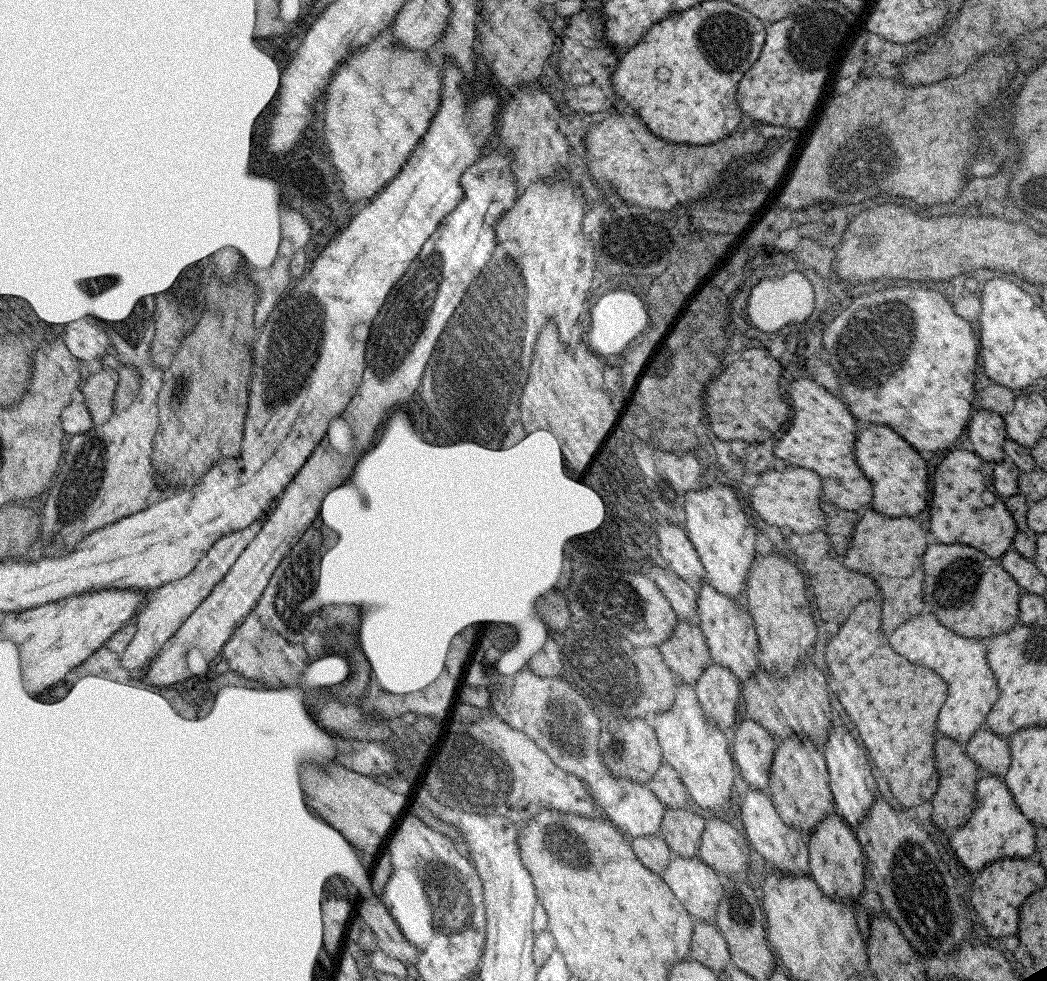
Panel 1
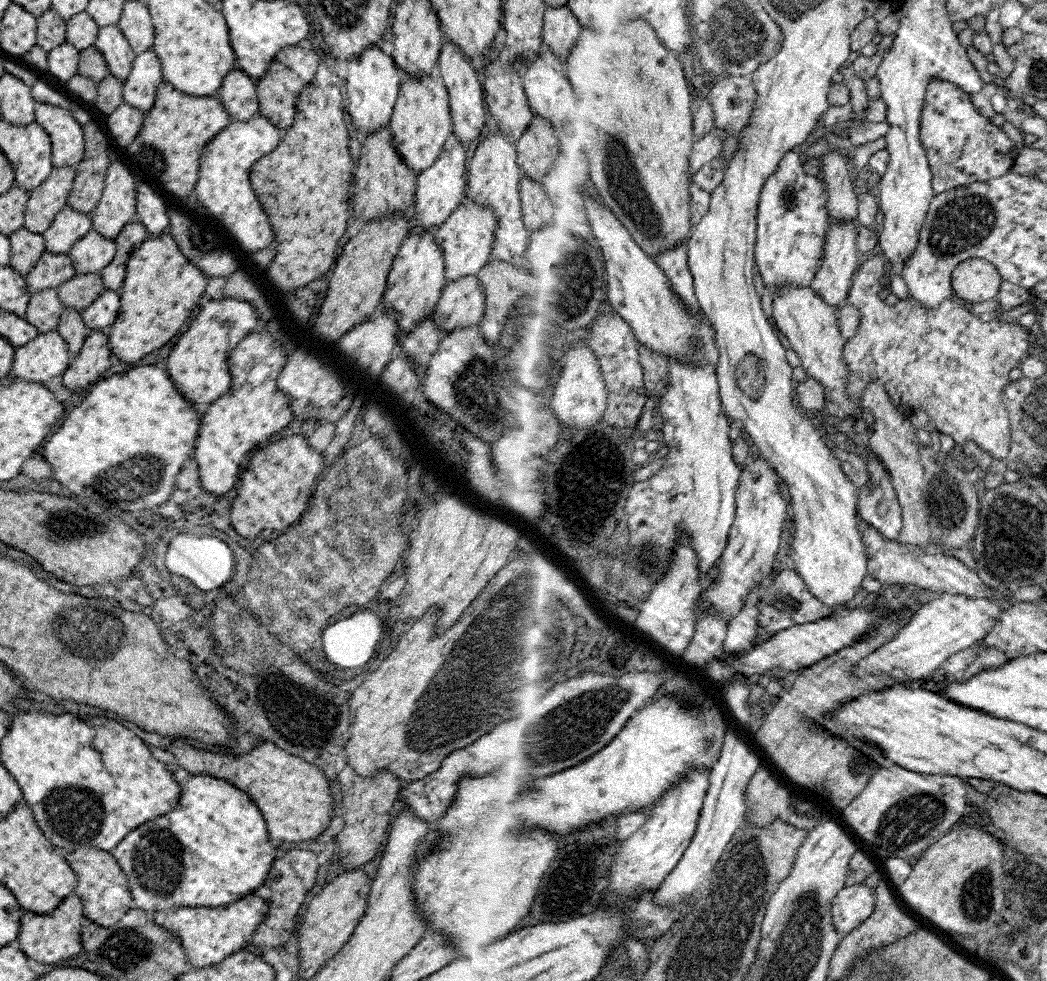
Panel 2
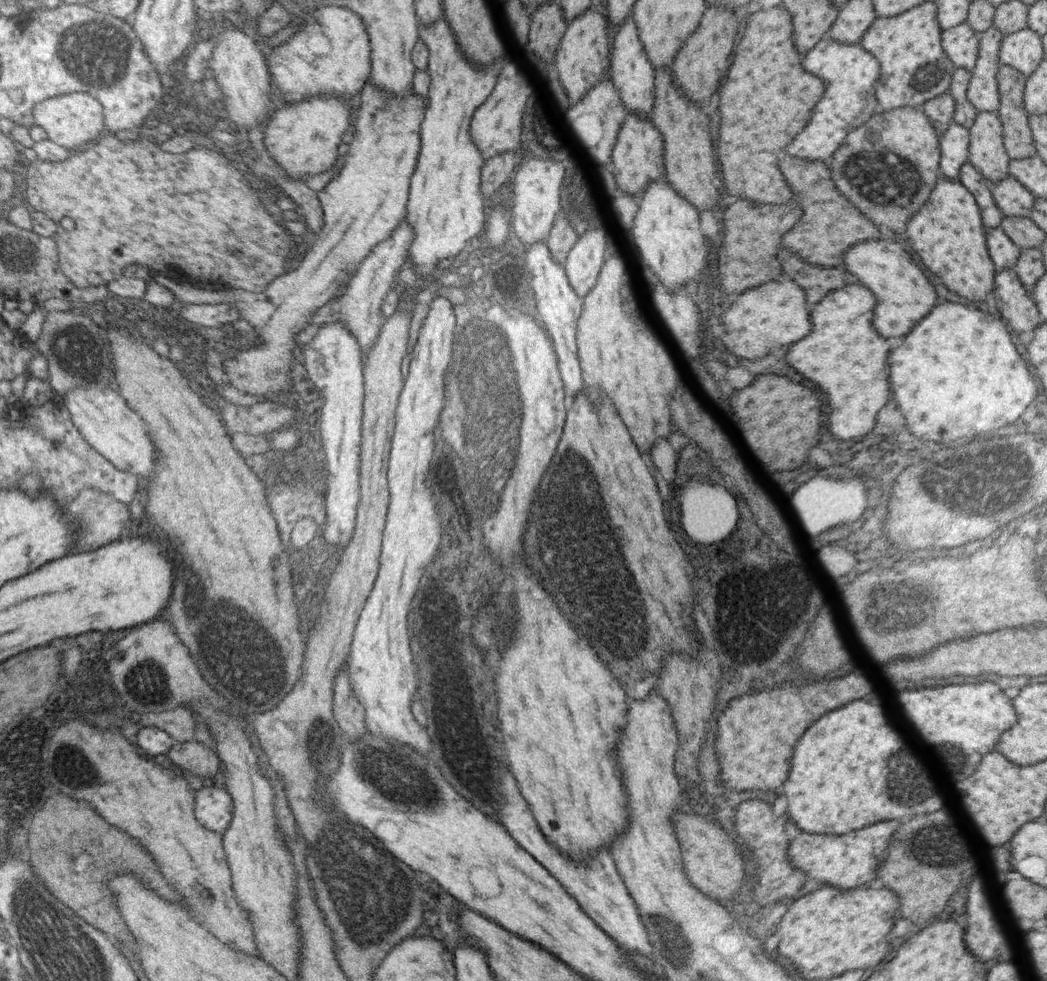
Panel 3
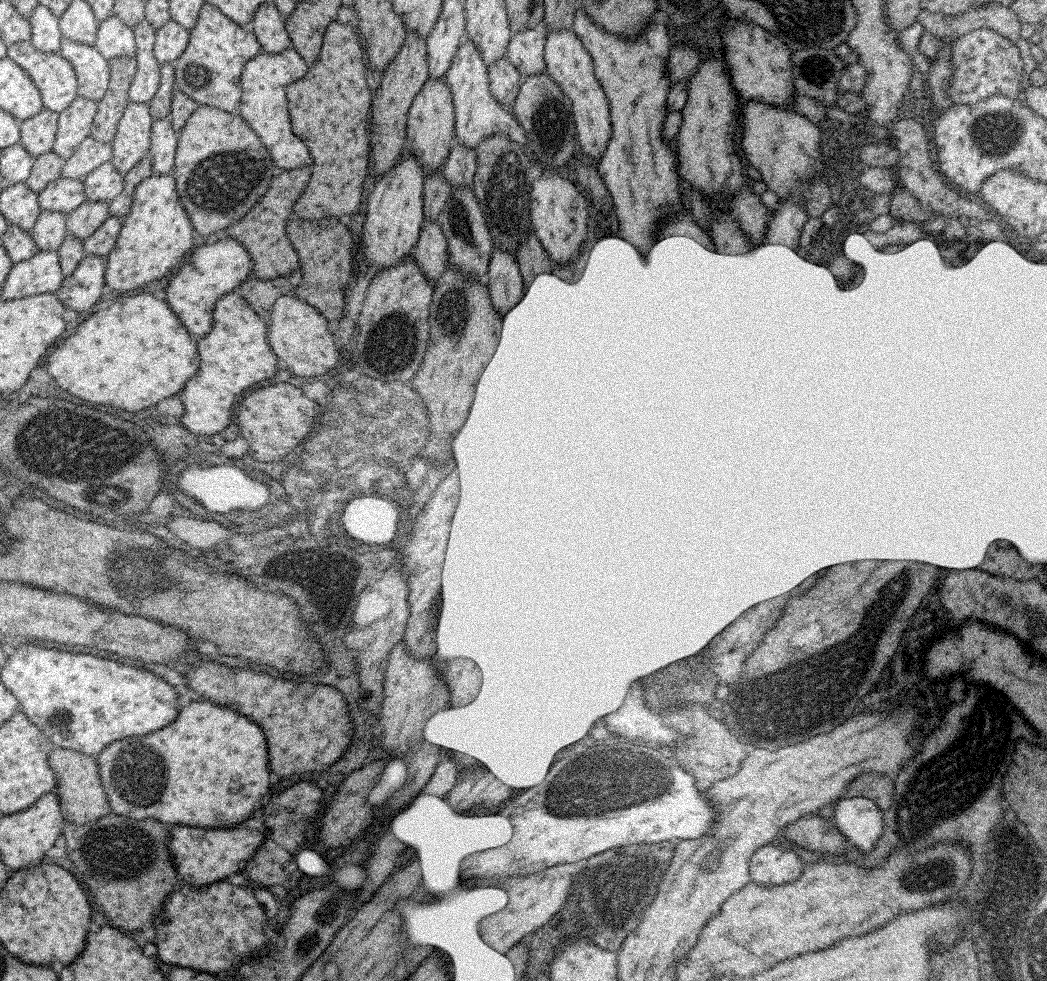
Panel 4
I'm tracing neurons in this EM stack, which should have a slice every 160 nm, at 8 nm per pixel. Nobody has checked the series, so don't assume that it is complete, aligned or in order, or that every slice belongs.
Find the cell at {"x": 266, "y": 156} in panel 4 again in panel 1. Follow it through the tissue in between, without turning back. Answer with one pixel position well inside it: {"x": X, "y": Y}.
{"x": 974, "y": 593}

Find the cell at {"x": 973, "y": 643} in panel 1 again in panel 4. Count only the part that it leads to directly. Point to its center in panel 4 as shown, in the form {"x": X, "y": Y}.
{"x": 264, "y": 106}

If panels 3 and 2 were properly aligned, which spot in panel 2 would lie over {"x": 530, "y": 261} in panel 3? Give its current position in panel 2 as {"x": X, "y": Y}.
{"x": 580, "y": 428}

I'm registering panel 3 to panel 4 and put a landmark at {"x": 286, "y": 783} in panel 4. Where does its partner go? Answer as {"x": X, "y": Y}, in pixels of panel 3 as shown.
{"x": 752, "y": 808}

